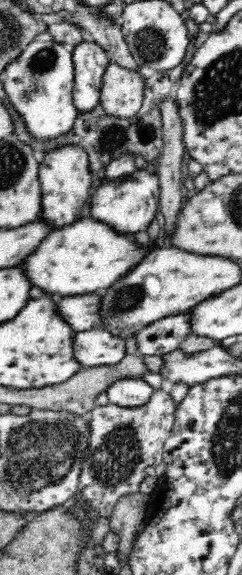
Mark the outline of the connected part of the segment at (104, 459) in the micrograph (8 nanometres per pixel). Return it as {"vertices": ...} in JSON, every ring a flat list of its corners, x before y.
{"vertices":[[161,388,154,390,146,406,127,409,118,405,94,407,87,415,89,435,78,491,100,516,112,516,118,502,140,490,148,466,164,462,164,444,173,433,176,404]]}

